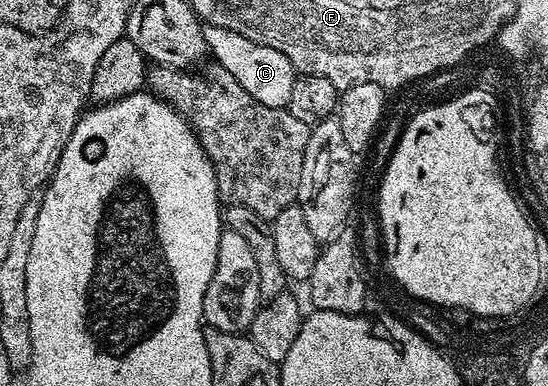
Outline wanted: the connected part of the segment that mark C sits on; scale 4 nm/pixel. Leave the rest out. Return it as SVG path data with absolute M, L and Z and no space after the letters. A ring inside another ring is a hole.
M203 25L203 38L207 44L208 54L218 68L229 71L257 103L265 103L265 107L286 109L292 103L291 92L297 89L297 70L289 58L281 55L281 51L273 51L273 47L265 47L261 43L253 43L253 39L245 39L245 35L237 35L237 31L229 31L225 27Z

